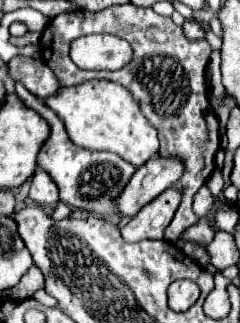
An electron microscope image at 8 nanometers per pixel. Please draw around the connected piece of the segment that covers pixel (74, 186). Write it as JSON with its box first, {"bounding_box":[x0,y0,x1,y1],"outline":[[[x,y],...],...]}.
{"bounding_box":[16,84,136,216],"outline":[[[16,84],[16,92],[28,108],[38,112],[50,124],[50,136],[38,154],[38,168],[46,170],[50,178],[56,182],[56,186],[60,188],[60,200],[72,208],[84,208],[84,210],[90,210],[102,216],[114,216],[116,212],[114,212],[112,200],[124,190],[126,182],[130,180],[136,168],[128,164],[126,160],[118,158],[114,152],[86,150],[86,148],[72,144],[60,118],[40,98],[32,96],[22,84]]]}

